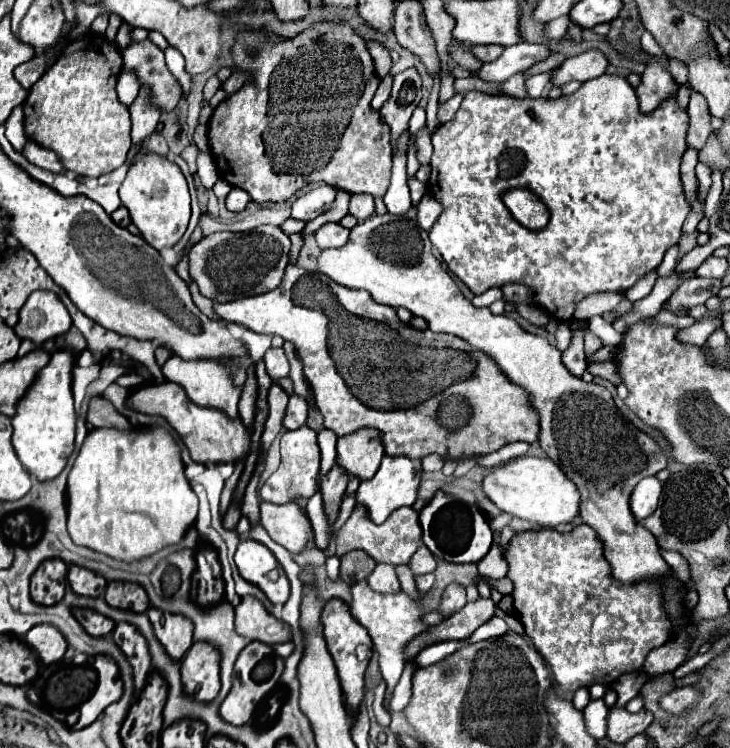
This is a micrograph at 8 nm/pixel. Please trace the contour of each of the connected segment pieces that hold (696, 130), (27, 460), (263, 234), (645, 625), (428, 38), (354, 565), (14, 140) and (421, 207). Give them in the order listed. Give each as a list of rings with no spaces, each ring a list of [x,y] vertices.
[[[692,90],[690,92],[690,106],[688,106],[688,116],[690,116],[690,128],[688,128],[688,136],[686,136],[686,144],[690,148],[700,150],[702,144],[706,142],[706,138],[712,132],[710,126],[710,112],[708,112],[708,104],[706,98]]]
[[[58,350],[52,354],[50,362],[38,372],[36,380],[30,384],[26,394],[16,404],[16,414],[12,418],[14,434],[12,446],[22,462],[22,466],[38,480],[56,478],[74,450],[76,432],[76,410],[72,398],[72,368],[74,354],[68,350]]]
[[[260,226],[260,232],[214,232],[204,236],[188,254],[188,272],[198,284],[202,296],[214,302],[232,302],[242,296],[262,294],[270,288],[276,288],[284,276],[288,264],[290,238],[282,232],[280,226]]]
[[[586,524],[566,534],[550,528],[516,532],[504,558],[508,562],[508,578],[514,584],[514,608],[520,614],[526,636],[550,666],[562,692],[574,694],[578,688],[592,684],[612,686],[622,674],[640,670],[646,654],[670,638],[670,620],[662,612],[662,586],[658,582],[618,584],[610,580],[610,564],[602,556],[602,544]]]
[[[400,2],[400,6],[394,12],[394,32],[398,44],[420,56],[420,60],[426,64],[430,74],[440,70],[436,44],[426,26],[426,18],[420,2]]]
[[[352,550],[340,558],[340,578],[352,586],[352,582],[362,582],[376,568],[376,560],[362,550]]]
[[[22,106],[14,108],[12,116],[6,120],[6,138],[10,140],[10,144],[22,152],[22,146],[26,144],[26,134],[24,134],[24,112],[22,112]]]
[[[426,194],[417,205],[417,211],[418,225],[424,228],[424,230],[430,230],[432,224],[434,224],[434,220],[442,212],[442,206],[430,194]]]

